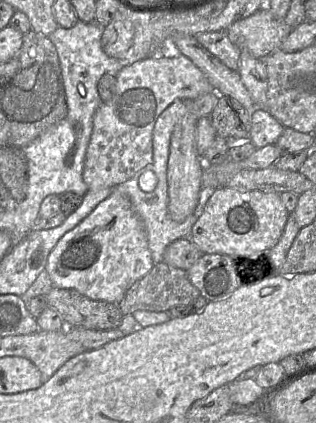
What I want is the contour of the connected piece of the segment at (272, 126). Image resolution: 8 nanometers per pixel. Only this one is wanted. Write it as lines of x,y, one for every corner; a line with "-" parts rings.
255,107
250,111
250,139
255,148
274,144
285,127
264,107

